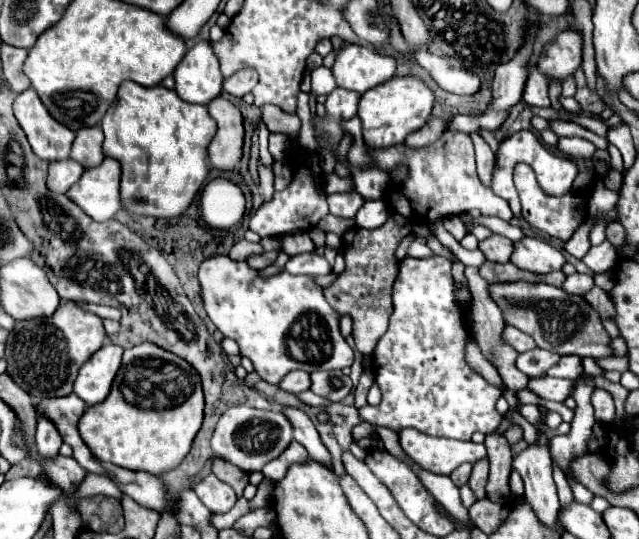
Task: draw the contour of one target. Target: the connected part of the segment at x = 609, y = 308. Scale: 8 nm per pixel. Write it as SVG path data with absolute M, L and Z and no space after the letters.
M593 287L593 289L587 291L583 297L585 297L585 301L599 313L605 331L607 331L607 333L613 333L613 331L615 331L615 333L617 333L617 327L615 327L615 323L613 323L615 309L613 309L613 303L609 301L609 295L605 295L603 289Z

